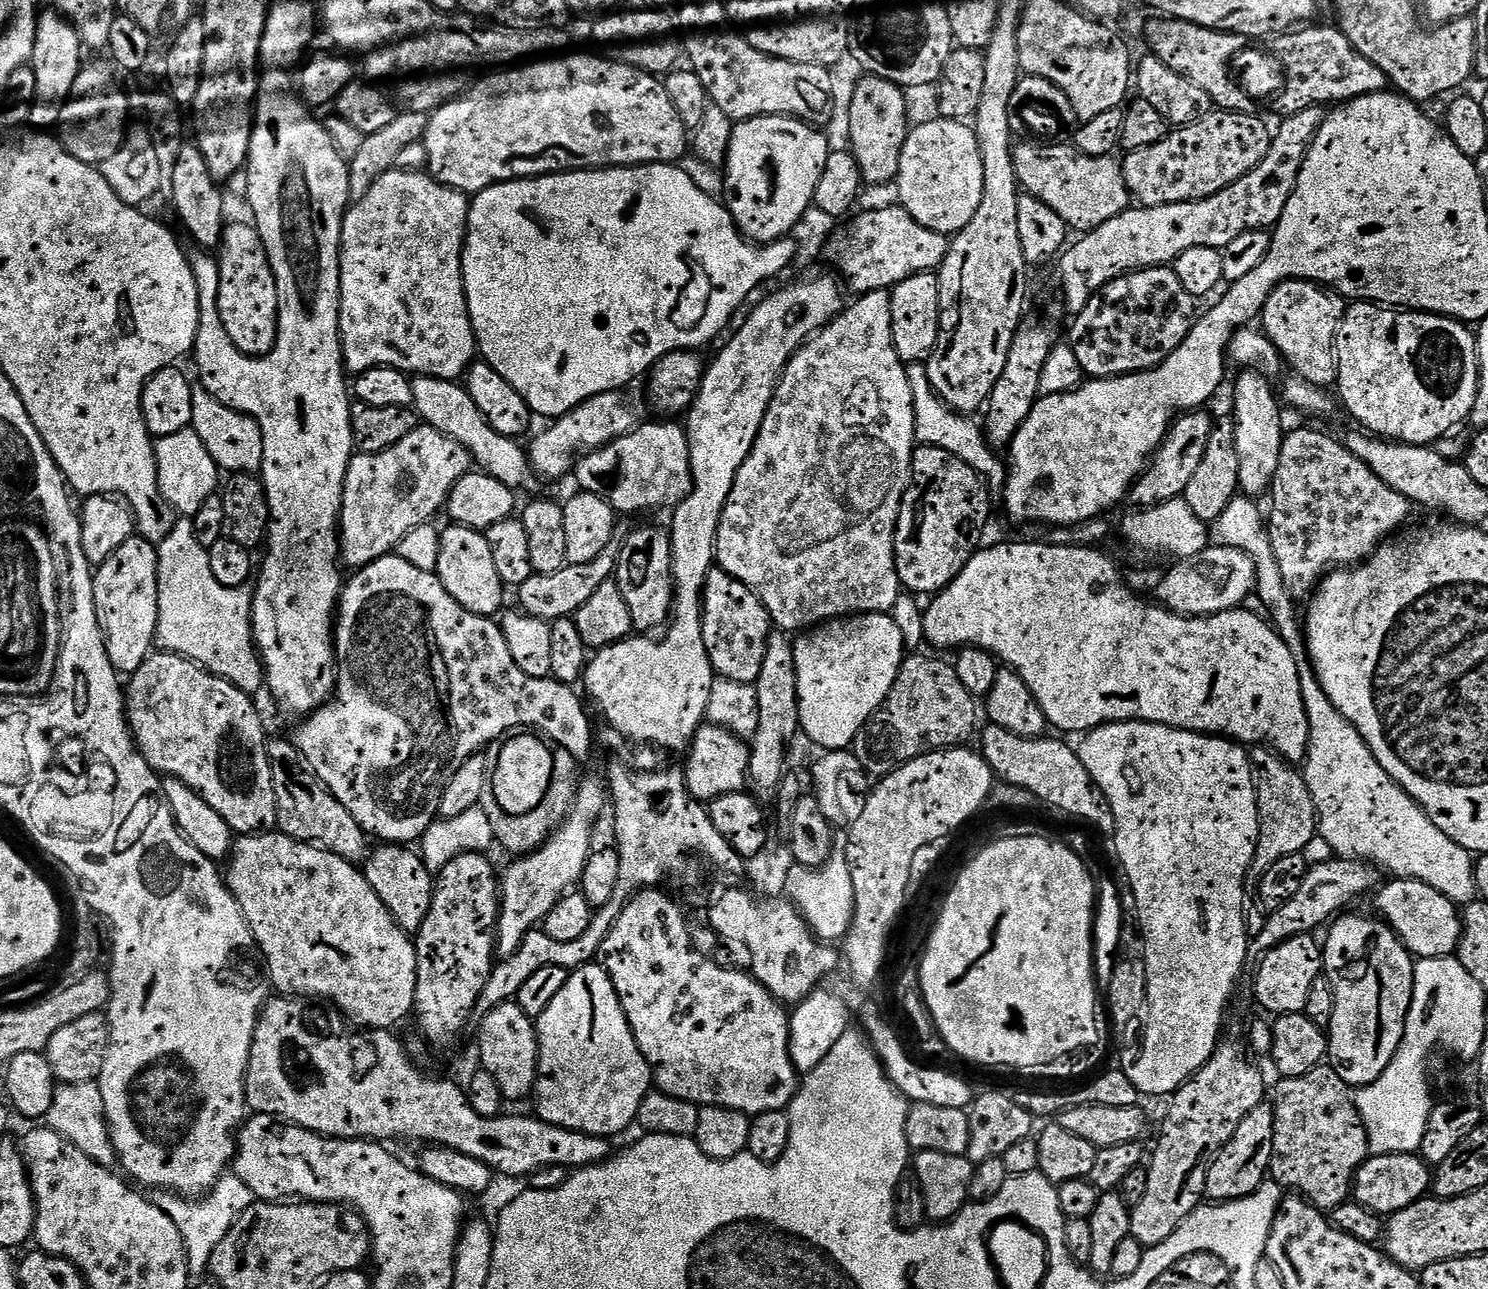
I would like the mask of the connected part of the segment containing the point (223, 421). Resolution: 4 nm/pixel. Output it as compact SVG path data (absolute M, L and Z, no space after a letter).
M195 385L192 389L192 428L199 443L207 448L207 452L219 467L230 474L246 472L257 473L264 463L264 436L256 420L243 412L223 406L209 391Z

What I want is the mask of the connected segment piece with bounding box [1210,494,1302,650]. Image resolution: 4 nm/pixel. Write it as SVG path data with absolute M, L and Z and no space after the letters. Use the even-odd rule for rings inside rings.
M1237 494L1230 502L1230 506L1226 506L1226 510L1222 510L1222 514L1218 514L1218 518L1211 521L1210 536L1217 545L1237 547L1238 550L1245 551L1253 558L1257 568L1255 595L1257 597L1260 595L1260 600L1264 603L1265 608L1263 611L1270 617L1271 623L1279 632L1280 637L1296 650L1299 649L1299 644L1300 647L1302 644L1302 624L1301 621L1300 624L1296 621L1298 604L1292 599L1286 582L1282 580L1282 570L1278 566L1278 558L1274 556L1272 537L1269 525L1266 523L1265 513L1263 516L1256 504L1259 503L1253 497Z

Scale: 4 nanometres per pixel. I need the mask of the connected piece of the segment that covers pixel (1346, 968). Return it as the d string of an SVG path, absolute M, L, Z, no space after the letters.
M1341 915L1327 929L1328 940L1326 936L1323 941L1324 972L1332 975L1330 987L1334 993L1334 1011L1330 1016L1330 1048L1334 1056L1340 1059L1338 1071L1341 1078L1353 1089L1359 1090L1374 1083L1395 1062L1406 1043L1404 1031L1408 1028L1408 1011L1412 1008L1412 996L1414 1000L1418 988L1417 961L1391 924L1380 918L1375 920L1372 916L1348 915Z

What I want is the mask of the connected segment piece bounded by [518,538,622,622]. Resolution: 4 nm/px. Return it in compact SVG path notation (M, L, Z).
M614 538L594 562L582 562L581 564L569 564L558 574L533 575L525 584L519 585L520 592L519 607L527 615L534 616L539 620L553 622L565 618L575 617L576 612L582 606L586 606L586 601L602 586L602 582L613 579L616 574L616 562L620 558L621 541Z

